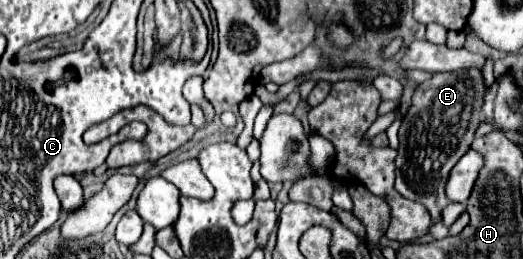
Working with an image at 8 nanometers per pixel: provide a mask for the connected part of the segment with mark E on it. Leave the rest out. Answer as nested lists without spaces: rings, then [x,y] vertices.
[[[468,69],[460,73],[434,73],[428,81],[416,87],[412,97],[412,105],[406,111],[402,125],[400,125],[400,147],[396,157],[396,191],[406,199],[422,203],[432,219],[440,219],[440,211],[448,205],[444,195],[444,185],[448,179],[450,169],[458,163],[458,159],[470,149],[474,131],[480,125],[480,109],[484,97],[484,77],[480,69]]]

